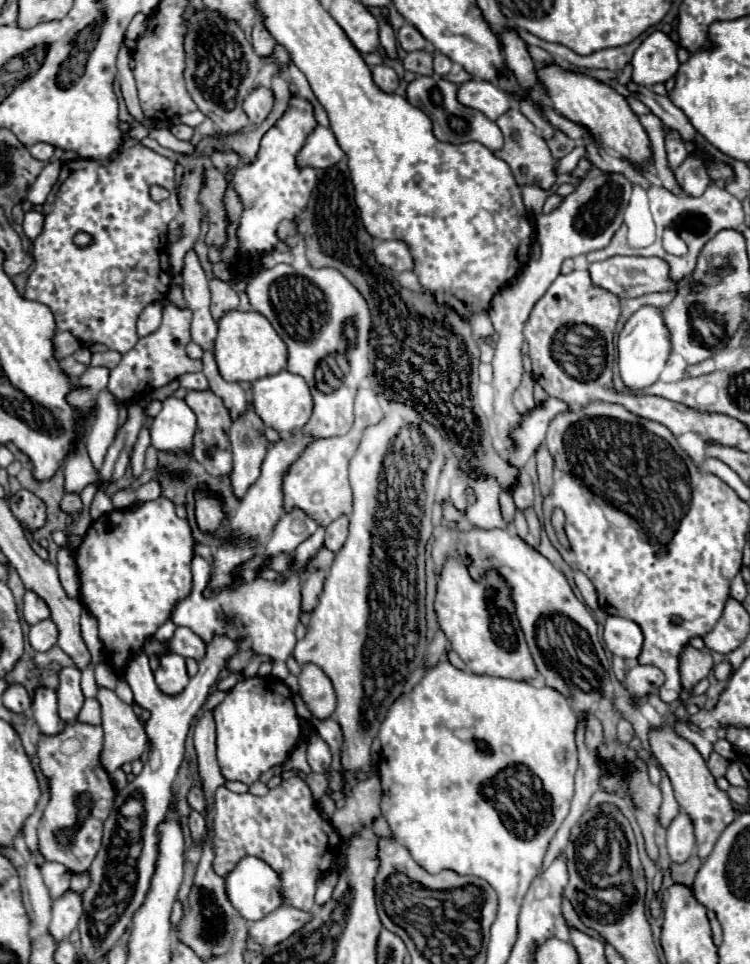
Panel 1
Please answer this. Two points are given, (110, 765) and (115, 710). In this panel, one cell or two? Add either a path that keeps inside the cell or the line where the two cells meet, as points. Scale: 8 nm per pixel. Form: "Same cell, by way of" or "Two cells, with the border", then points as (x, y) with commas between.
Same cell, by way of (114, 736)

